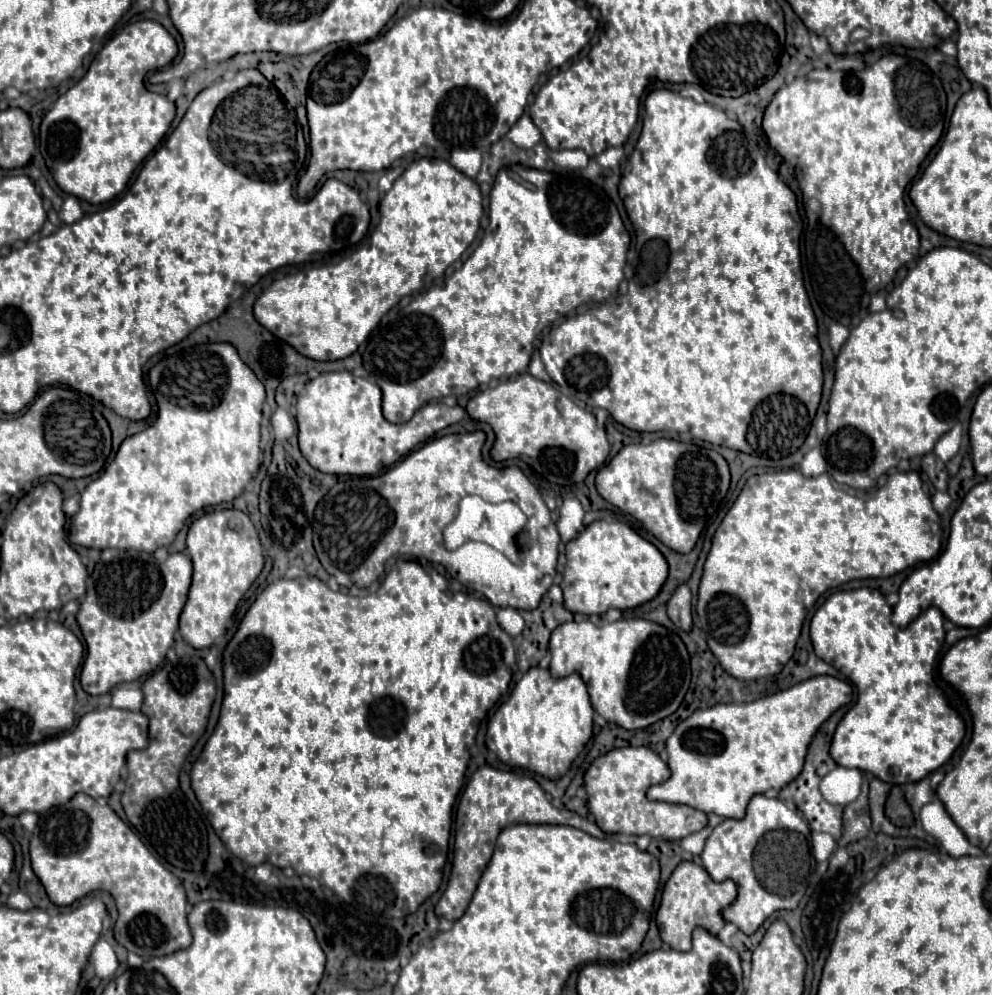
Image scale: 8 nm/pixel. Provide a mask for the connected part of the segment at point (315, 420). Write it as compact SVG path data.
M348 371L322 373L306 383L306 391L296 403L298 441L306 461L332 475L376 475L394 465L414 447L426 443L440 429L458 423L466 411L456 405L428 403L416 411L416 415L400 425L388 423L380 411L380 389L362 377L354 377Z

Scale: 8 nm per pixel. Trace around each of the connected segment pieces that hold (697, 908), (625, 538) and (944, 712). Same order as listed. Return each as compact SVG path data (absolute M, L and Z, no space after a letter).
M684 861L680 863L672 877L668 879L668 883L664 885L662 891L662 901L656 913L656 923L660 929L660 937L666 945L670 945L672 949L678 951L690 951L692 947L692 931L696 925L700 925L702 929L706 929L712 935L718 935L718 931L726 925L722 911L726 907L730 907L736 901L738 889L734 881L722 881L716 883L710 879L710 875L706 873L704 867L698 867L692 861Z
M594 521L576 539L572 539L566 545L566 567L564 567L564 579L560 587L564 591L564 607L568 607L572 613L582 613L590 617L590 615L602 615L608 609L626 611L644 605L662 591L666 579L668 579L668 563L652 543L642 539L626 523Z
M862 587L854 591L838 591L830 595L826 603L814 613L810 621L810 637L816 655L826 663L832 661L832 665L858 687L856 705L836 727L830 747L832 759L848 769L864 769L886 783L904 785L910 781L920 781L928 773L942 767L962 743L966 723L950 705L946 693L936 685L934 679L936 659L946 635L942 611L930 607L906 629L894 627L890 613L892 607L888 607L884 595L876 589Z

